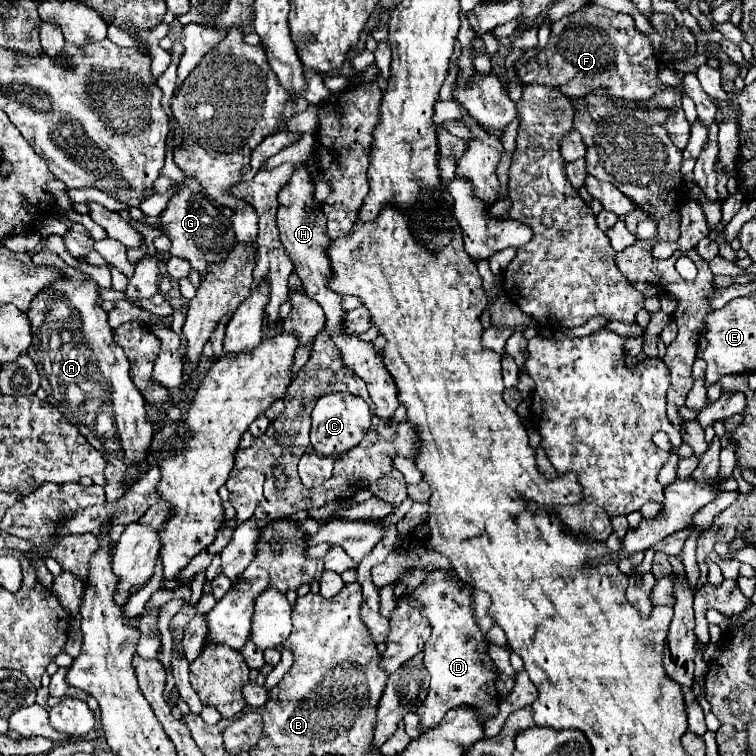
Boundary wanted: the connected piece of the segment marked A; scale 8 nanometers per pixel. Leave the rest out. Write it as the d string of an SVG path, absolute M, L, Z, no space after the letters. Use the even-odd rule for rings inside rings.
M67 268L55 282L43 288L29 306L29 320L33 330L33 344L29 348L31 360L35 360L41 376L41 388L47 392L47 400L63 412L67 422L79 428L79 432L87 438L87 442L97 448L107 460L107 504L117 502L123 496L123 472L127 464L141 464L153 436L153 424L147 420L145 398L135 388L129 376L129 360L123 348L113 338L113 328L107 324L107 312L97 304L99 302L99 286L97 282L83 274L77 268Z

